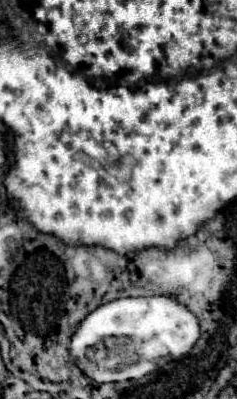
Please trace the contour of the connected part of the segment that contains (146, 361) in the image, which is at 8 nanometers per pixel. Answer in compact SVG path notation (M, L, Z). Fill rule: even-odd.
M126 297L100 305L78 325L70 341L70 355L74 365L96 383L128 381L168 363L168 355L172 359L186 355L198 339L198 319L176 297Z

